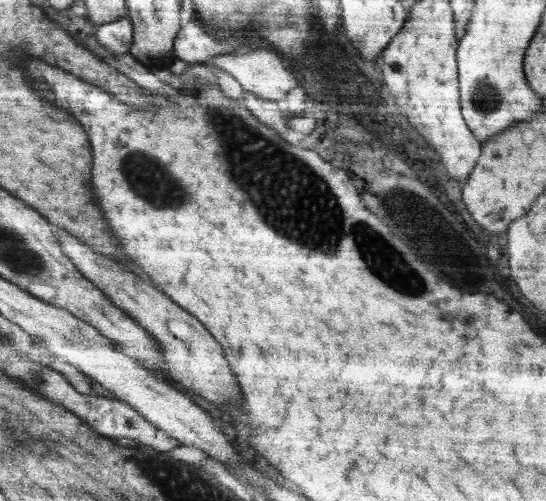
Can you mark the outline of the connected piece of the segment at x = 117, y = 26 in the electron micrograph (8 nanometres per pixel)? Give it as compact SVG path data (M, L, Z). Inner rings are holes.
M125 16L101 26L96 31L96 39L112 54L129 53L133 42L133 25Z

